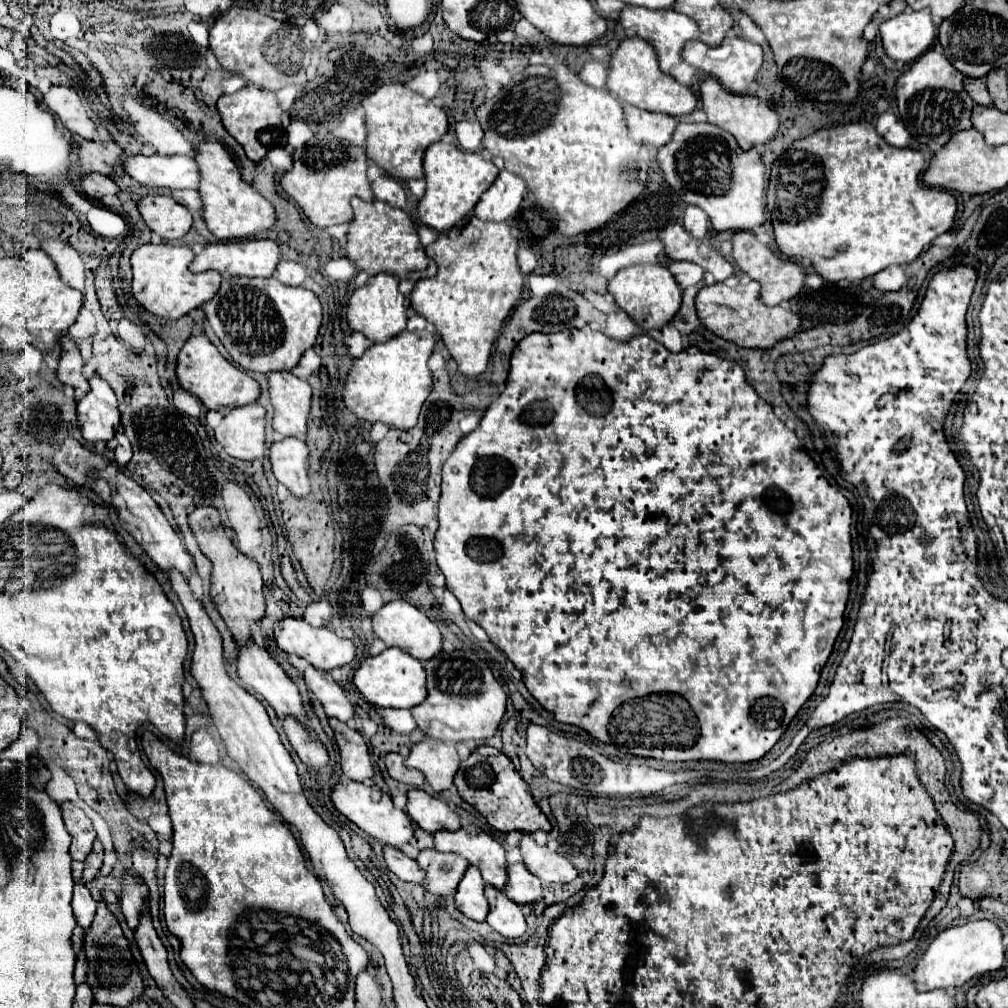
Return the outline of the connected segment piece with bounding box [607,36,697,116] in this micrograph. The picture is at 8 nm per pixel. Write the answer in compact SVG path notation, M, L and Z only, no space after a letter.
M625 38L619 48L609 58L609 76L607 76L607 90L615 94L621 102L639 106L643 110L655 110L663 114L691 114L697 106L697 96L691 92L689 86L679 84L669 74L663 74L657 68L657 54L651 44L643 42L641 38Z

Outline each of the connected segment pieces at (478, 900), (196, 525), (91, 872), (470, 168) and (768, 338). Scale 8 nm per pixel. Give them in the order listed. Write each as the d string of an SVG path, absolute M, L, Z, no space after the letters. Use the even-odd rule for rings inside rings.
M469 866L455 892L455 908L477 922L483 922L487 916L487 900L483 896L483 888L485 882L479 870L475 870L475 866Z
M199 504L189 514L189 526L193 530L195 540L199 542L201 552L211 560L211 600L215 602L219 614L223 616L225 624L233 632L233 638L243 644L251 634L251 622L259 622L265 614L265 598L263 598L263 580L259 572L259 564L245 556L241 550L225 534L219 512L209 504Z
M95 840L93 842L93 850L91 850L91 854L85 858L85 870L83 870L83 882L87 884L87 882L91 882L95 876L97 876L97 872L99 872L99 868L101 868L101 860L103 860L103 846L101 846L101 842L99 840Z
M435 142L427 148L423 158L423 168L425 168L427 190L419 200L417 214L423 224L439 232L453 228L463 216L467 216L477 204L479 196L493 184L493 180L499 174L497 166L489 160L483 160L481 154L463 152L455 144L445 144L445 142Z
M751 282L747 286L735 286L729 288L727 284L711 284L703 286L695 298L695 308L699 322L713 334L717 334L723 340L735 342L743 348L771 348L775 342L783 338L791 338L799 330L799 316L791 310L785 310L781 306L765 306L759 302L759 284ZM749 308L751 316L749 320L743 320L737 310Z

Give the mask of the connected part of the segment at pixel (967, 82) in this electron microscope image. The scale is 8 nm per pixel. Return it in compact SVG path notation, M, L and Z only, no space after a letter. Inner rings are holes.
M965 78L963 86L967 90L967 94L981 106L991 106L991 96L987 92L987 84L985 78Z

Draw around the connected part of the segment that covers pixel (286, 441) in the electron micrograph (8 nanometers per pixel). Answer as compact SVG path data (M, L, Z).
M283 438L273 442L269 448L269 460L275 478L285 484L293 496L307 496L309 494L309 448L299 438Z

